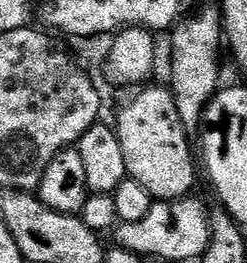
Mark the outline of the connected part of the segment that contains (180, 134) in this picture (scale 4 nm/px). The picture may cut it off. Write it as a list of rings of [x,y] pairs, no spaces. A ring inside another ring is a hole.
[[[166,85],[163,86],[151,86],[148,90],[143,90],[123,111],[119,114],[119,123],[114,123],[114,129],[116,135],[118,136],[121,144],[122,155],[125,158],[125,168],[127,169],[126,177],[137,180],[137,184],[141,184],[141,188],[145,188],[145,192],[149,192],[152,196],[152,199],[161,201],[161,202],[174,202],[176,199],[183,199],[188,197],[192,193],[191,189],[195,186],[195,166],[197,170],[197,162],[191,159],[191,142],[187,137],[189,137],[189,132],[186,128],[183,127],[181,116],[178,115],[177,104],[175,103],[175,98],[171,94],[170,89]],[[151,122],[155,122],[155,126],[159,126],[159,130],[163,130],[163,134],[159,134],[159,138],[151,138],[151,134],[147,134],[147,130],[151,130]]]

